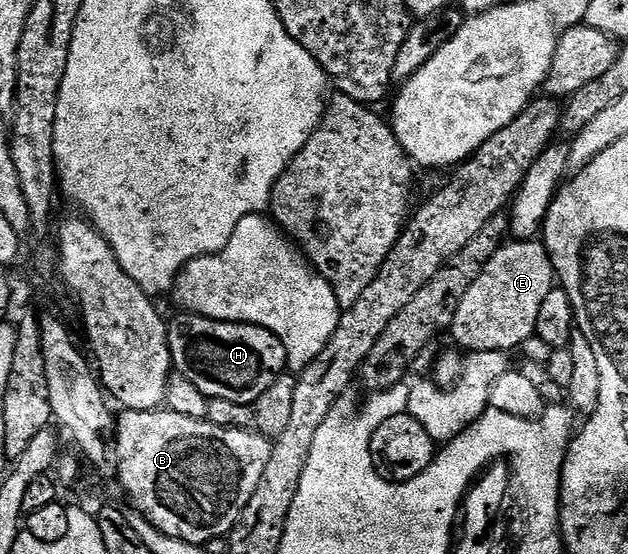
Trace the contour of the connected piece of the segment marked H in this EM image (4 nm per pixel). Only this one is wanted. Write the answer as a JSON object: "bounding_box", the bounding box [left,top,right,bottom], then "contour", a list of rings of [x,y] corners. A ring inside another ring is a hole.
{"bounding_box":[168,313,288,403],"contour":[[[180,313],[176,320],[168,323],[168,348],[172,354],[173,368],[192,381],[207,400],[221,399],[235,403],[254,401],[262,397],[262,393],[266,393],[270,385],[274,385],[277,377],[285,374],[288,366],[286,349],[282,341],[257,323],[223,323],[217,319],[207,319],[204,315],[191,313]]]}

